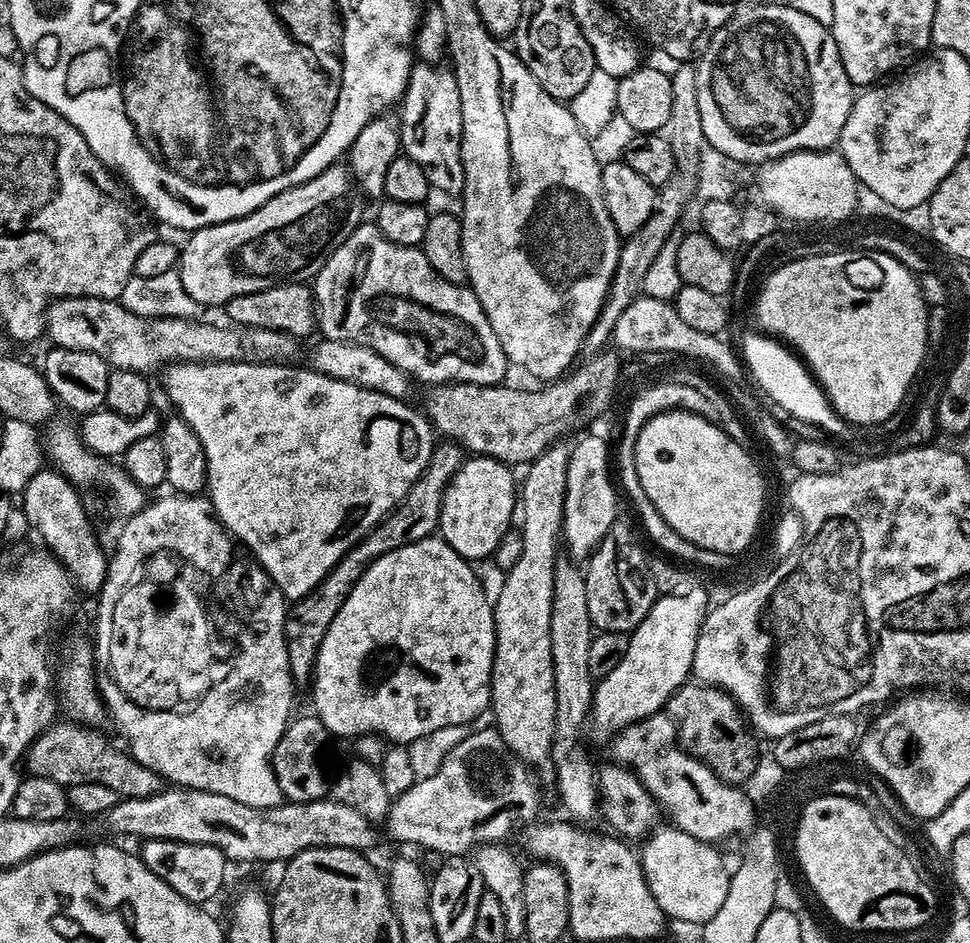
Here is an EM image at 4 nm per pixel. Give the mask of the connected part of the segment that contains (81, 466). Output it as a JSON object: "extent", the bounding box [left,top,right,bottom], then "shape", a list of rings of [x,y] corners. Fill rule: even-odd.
{"extent":[42,420,146,518],"shape":[[[60,420],[57,424],[49,423],[42,432],[42,447],[44,455],[50,461],[55,471],[61,472],[70,483],[83,486],[83,484],[97,484],[100,488],[108,491],[108,504],[120,515],[120,518],[127,518],[138,514],[144,509],[146,503],[145,489],[139,488],[129,476],[124,473],[123,467],[111,459],[94,454],[80,437],[77,425],[67,424]]]}

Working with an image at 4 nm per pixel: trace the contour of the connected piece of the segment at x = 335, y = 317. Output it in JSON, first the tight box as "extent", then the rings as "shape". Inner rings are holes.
{"extent":[310,222,510,386],"shape":[[[361,222],[352,231],[350,238],[346,238],[346,242],[342,242],[342,246],[338,246],[338,250],[334,250],[334,254],[330,254],[330,258],[322,266],[322,270],[311,281],[310,287],[312,290],[312,301],[316,307],[316,328],[323,339],[349,340],[355,344],[370,346],[370,350],[378,350],[378,354],[382,354],[382,358],[386,358],[391,364],[407,372],[409,377],[416,379],[417,376],[418,379],[425,380],[425,385],[431,386],[449,382],[499,384],[505,379],[503,376],[510,371],[506,354],[498,342],[498,334],[494,334],[494,330],[490,326],[490,322],[486,318],[478,298],[472,293],[471,287],[455,284],[454,282],[446,282],[446,278],[439,276],[434,270],[434,266],[430,266],[430,262],[426,262],[426,254],[423,250],[419,247],[407,248],[406,246],[398,246],[394,242],[390,242],[377,230],[375,223]]]}

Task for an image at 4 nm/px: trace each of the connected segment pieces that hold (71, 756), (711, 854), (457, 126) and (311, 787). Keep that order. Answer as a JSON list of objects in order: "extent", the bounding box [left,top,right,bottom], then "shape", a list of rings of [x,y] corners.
[{"extent":[26,722,166,798],"shape":[[[53,722],[49,728],[28,748],[26,753],[26,768],[31,775],[38,778],[50,778],[50,782],[58,782],[62,785],[77,784],[78,782],[98,782],[102,786],[110,786],[117,797],[127,798],[146,798],[163,792],[166,787],[166,781],[154,770],[142,766],[127,751],[114,748],[104,737],[99,736],[99,731],[93,730],[88,726],[81,726],[75,722]]]},{"extent":[639,826,730,926],"shape":[[[675,826],[667,827],[661,827],[647,837],[642,844],[644,852],[639,853],[640,862],[644,865],[644,877],[650,886],[650,894],[654,894],[665,917],[672,919],[673,916],[676,920],[685,920],[688,924],[703,926],[707,920],[714,918],[714,914],[718,914],[718,910],[722,910],[722,902],[726,902],[730,868],[724,865],[723,858],[715,852],[717,849],[713,845],[694,838]]]},{"extent":[398,63,466,197],"shape":[[[413,63],[412,73],[402,99],[399,101],[398,123],[400,126],[400,146],[403,155],[408,156],[422,170],[426,170],[426,178],[433,189],[449,192],[459,197],[464,190],[466,170],[462,166],[462,98],[458,94],[458,82],[451,67],[437,64]]]},{"extent":[272,714,330,804],"shape":[[[315,714],[297,715],[288,721],[282,738],[272,755],[272,769],[285,801],[301,804],[325,799],[328,792],[328,768],[324,765],[324,751],[328,748],[330,733]]]}]

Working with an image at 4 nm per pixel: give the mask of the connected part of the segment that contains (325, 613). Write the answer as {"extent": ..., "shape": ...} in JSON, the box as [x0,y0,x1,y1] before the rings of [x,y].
{"extent":[284,443,465,685],"shape":[[[437,443],[428,459],[428,467],[412,483],[412,488],[404,494],[403,500],[334,565],[328,577],[310,595],[302,597],[289,607],[288,617],[284,619],[284,637],[290,658],[293,685],[307,685],[311,681],[316,670],[316,659],[322,646],[322,638],[326,638],[326,630],[330,622],[334,622],[334,614],[342,610],[342,602],[346,602],[350,590],[354,590],[360,575],[375,560],[382,558],[382,554],[398,550],[398,546],[406,546],[410,542],[418,542],[439,529],[444,492],[456,471],[464,465],[465,459],[465,449],[459,444]]]}

